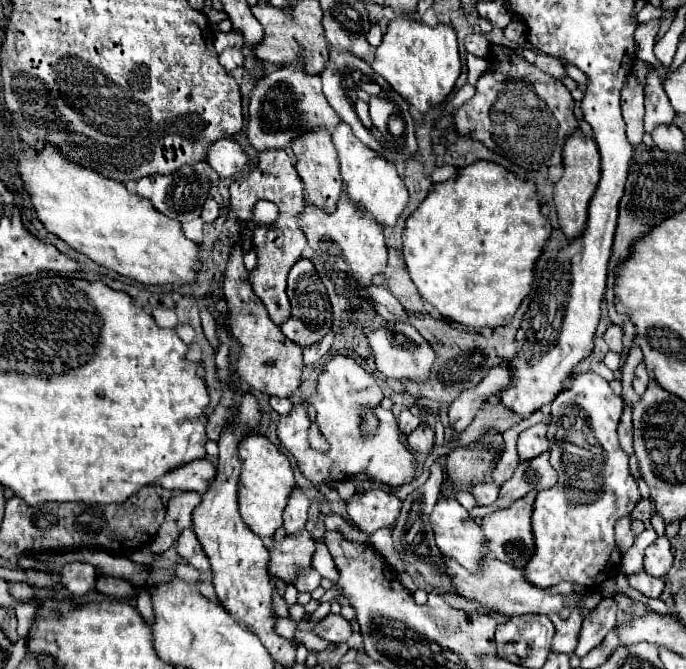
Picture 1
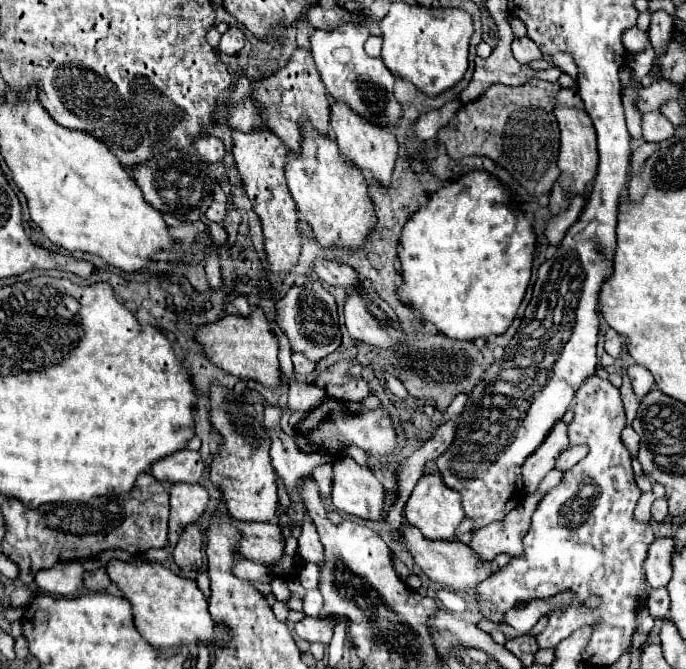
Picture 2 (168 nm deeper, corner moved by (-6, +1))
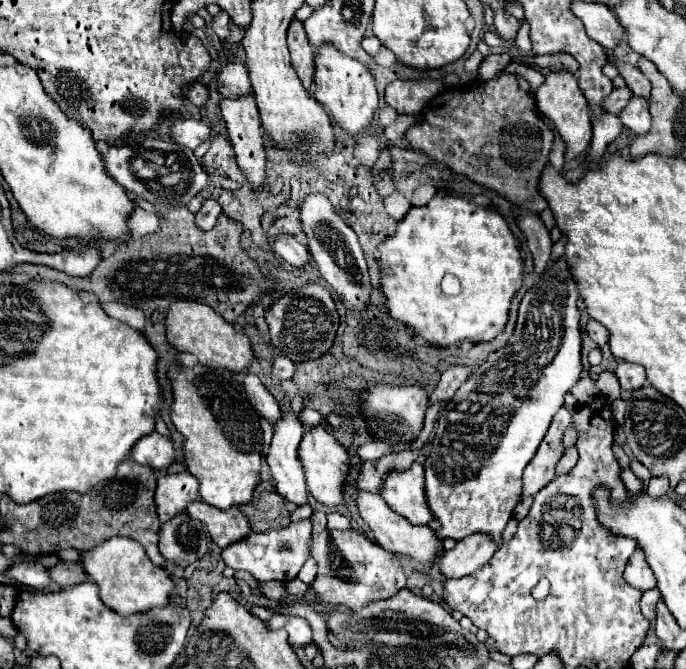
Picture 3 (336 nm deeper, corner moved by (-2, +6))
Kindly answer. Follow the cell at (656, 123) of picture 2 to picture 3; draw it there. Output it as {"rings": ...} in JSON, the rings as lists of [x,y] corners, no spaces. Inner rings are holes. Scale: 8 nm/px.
{"rings":[[[632,96],[628,106],[618,116],[624,128],[628,128],[632,134],[646,134],[650,130],[650,112],[646,98]]]}

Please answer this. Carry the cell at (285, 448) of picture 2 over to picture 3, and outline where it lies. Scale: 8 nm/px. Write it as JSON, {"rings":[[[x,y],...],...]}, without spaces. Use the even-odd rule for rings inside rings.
{"rings":[[[246,374],[244,388],[248,394],[248,402],[254,406],[254,410],[268,422],[276,424],[276,420],[280,418],[280,402],[264,388],[260,378],[254,374]]]}

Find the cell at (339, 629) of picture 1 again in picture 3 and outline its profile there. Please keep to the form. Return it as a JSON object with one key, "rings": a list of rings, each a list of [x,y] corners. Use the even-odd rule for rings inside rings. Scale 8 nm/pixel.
{"rings":[[[272,616],[272,618],[264,620],[264,624],[268,624],[268,628],[272,628],[272,630],[276,630],[278,626],[284,628],[288,634],[288,644],[292,644],[292,646],[306,646],[312,642],[312,630],[310,630],[308,622],[302,618]]]}

